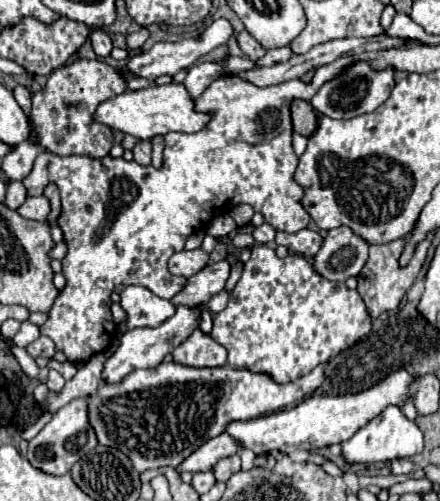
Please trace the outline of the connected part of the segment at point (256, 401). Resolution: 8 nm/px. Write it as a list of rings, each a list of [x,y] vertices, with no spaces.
[[[114,340],[112,346],[106,352],[100,352],[100,354],[92,356],[78,370],[78,374],[72,380],[66,382],[62,394],[50,392],[44,410],[56,412],[64,404],[68,404],[72,398],[90,396],[88,416],[90,416],[92,428],[96,430],[98,442],[102,446],[120,448],[132,460],[132,464],[136,466],[138,472],[152,470],[152,468],[162,468],[162,466],[178,468],[180,460],[186,460],[206,440],[222,434],[230,422],[250,420],[250,418],[258,418],[262,414],[284,410],[286,406],[292,406],[294,402],[300,402],[304,398],[308,398],[324,382],[324,364],[316,366],[312,372],[308,372],[306,376],[300,376],[294,382],[278,384],[278,382],[272,380],[272,376],[268,376],[264,372],[252,372],[252,370],[246,370],[246,368],[242,368],[242,370],[230,368],[230,366],[190,368],[190,366],[182,366],[182,364],[176,364],[176,362],[162,362],[158,368],[132,372],[120,384],[104,384],[102,378],[100,378],[100,370],[102,370],[104,360],[116,350],[116,346],[118,346],[118,340]]]

